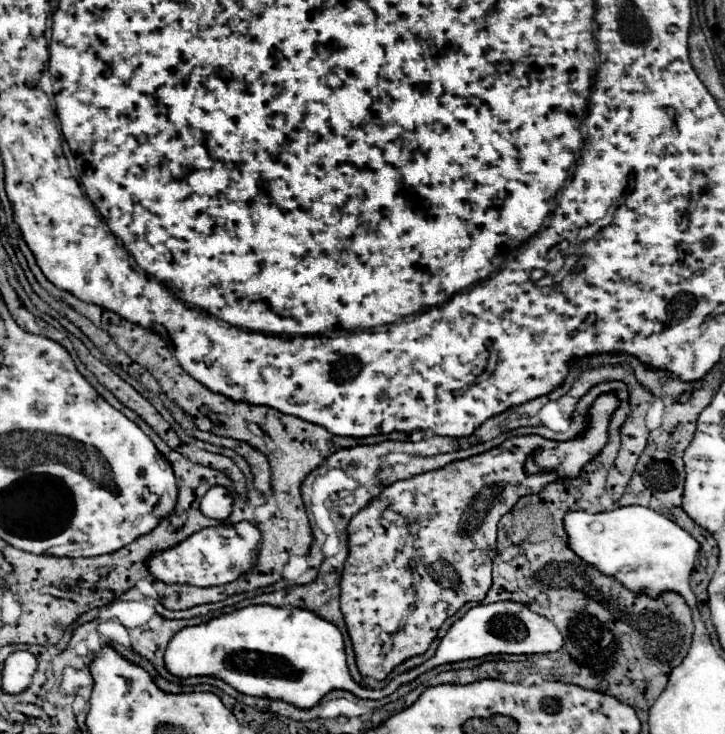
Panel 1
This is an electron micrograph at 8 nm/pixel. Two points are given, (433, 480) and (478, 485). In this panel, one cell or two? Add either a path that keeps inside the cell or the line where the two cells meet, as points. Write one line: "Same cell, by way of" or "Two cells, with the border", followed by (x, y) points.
Same cell, by way of (456, 490)

